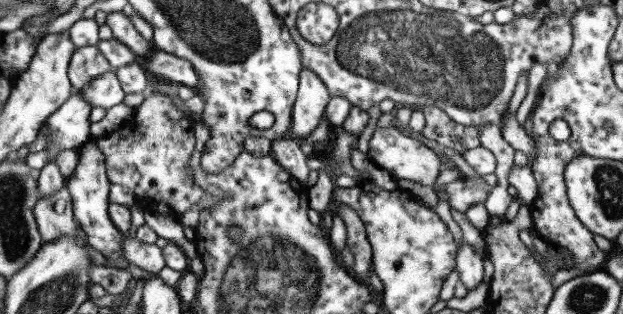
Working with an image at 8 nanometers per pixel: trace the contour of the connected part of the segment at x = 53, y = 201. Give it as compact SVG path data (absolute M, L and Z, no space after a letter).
M67 187L49 198L39 197L33 208L33 215L43 243L57 241L61 236L73 236L73 239L86 241L75 220L73 200Z

